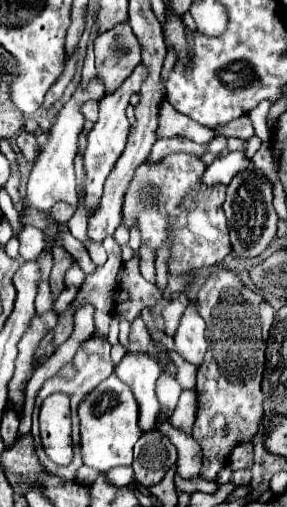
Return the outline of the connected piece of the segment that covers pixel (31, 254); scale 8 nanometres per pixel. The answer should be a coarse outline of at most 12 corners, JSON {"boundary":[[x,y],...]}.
{"boundary":[[26,226],[18,236],[20,256],[36,260],[44,250],[44,234]]}

